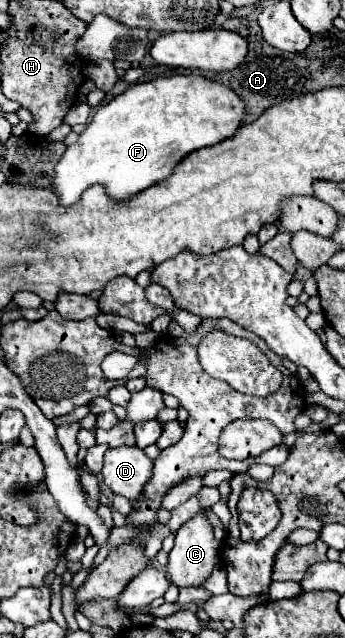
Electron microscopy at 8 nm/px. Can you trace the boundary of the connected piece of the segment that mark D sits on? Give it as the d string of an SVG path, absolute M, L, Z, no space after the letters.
M138 446L110 448L104 454L102 476L114 494L136 502L142 494L146 478L152 476L152 466L152 460Z

